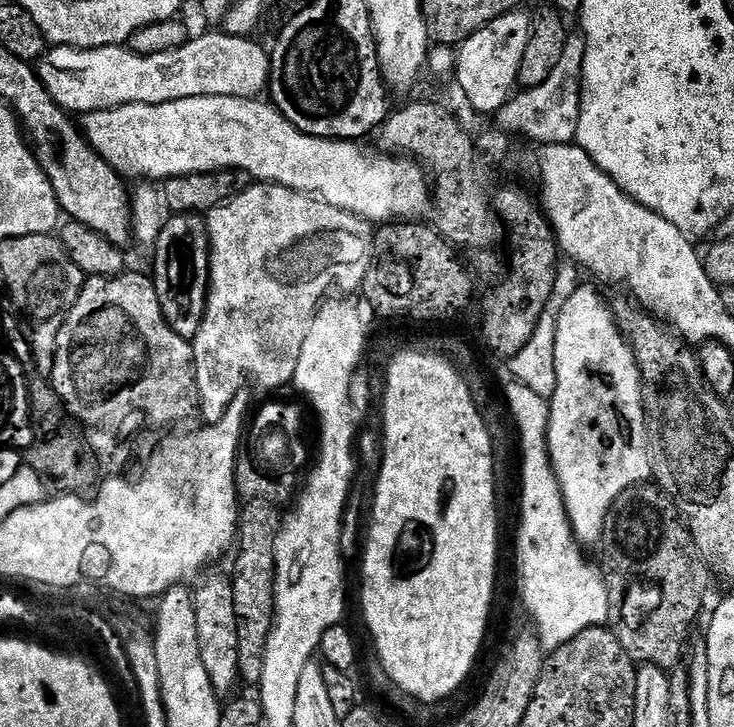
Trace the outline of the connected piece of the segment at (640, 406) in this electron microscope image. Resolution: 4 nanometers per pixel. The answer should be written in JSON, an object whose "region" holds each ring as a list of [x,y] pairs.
{"region":[[[580,288],[568,296],[568,301],[556,312],[556,337],[554,338],[554,370],[558,374],[558,386],[554,390],[548,409],[548,456],[552,460],[552,471],[560,484],[560,493],[564,499],[564,508],[568,512],[568,520],[572,524],[572,533],[581,545],[599,545],[603,541],[608,517],[612,515],[612,507],[623,492],[638,488],[652,480],[652,463],[648,457],[648,428],[644,424],[644,381],[640,375],[640,367],[636,365],[636,356],[632,346],[624,339],[624,334],[616,324],[613,309],[592,288]]]}

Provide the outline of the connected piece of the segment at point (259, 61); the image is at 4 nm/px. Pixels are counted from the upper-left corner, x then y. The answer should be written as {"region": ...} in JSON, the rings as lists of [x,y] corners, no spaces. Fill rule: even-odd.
{"region":[[[223,30],[208,32],[205,36],[189,39],[181,48],[155,52],[149,56],[140,56],[131,47],[95,48],[82,50],[62,46],[52,46],[40,57],[38,71],[40,80],[46,86],[50,98],[58,107],[69,114],[87,114],[101,112],[126,106],[127,104],[161,104],[162,102],[178,102],[178,98],[202,98],[203,96],[225,96],[226,98],[259,97],[260,91],[267,89],[272,74],[272,62],[269,49],[255,44],[255,39],[247,36],[230,36]]]}

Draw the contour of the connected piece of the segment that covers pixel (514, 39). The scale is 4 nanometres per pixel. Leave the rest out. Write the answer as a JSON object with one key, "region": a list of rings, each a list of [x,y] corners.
{"region":[[[512,11],[494,18],[459,45],[454,79],[460,83],[460,88],[474,111],[495,114],[510,98],[510,93],[520,79],[522,56],[526,54],[526,42],[530,42],[531,29],[532,16],[527,11]]]}

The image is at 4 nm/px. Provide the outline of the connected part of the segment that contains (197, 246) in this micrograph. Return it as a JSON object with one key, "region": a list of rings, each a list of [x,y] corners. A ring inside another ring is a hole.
{"region":[[[186,212],[169,215],[162,234],[156,240],[156,272],[154,279],[158,290],[158,302],[166,322],[187,341],[192,341],[202,326],[204,307],[208,301],[208,271],[210,258],[208,252],[208,222],[203,215]],[[196,266],[197,276],[194,275]]]}

